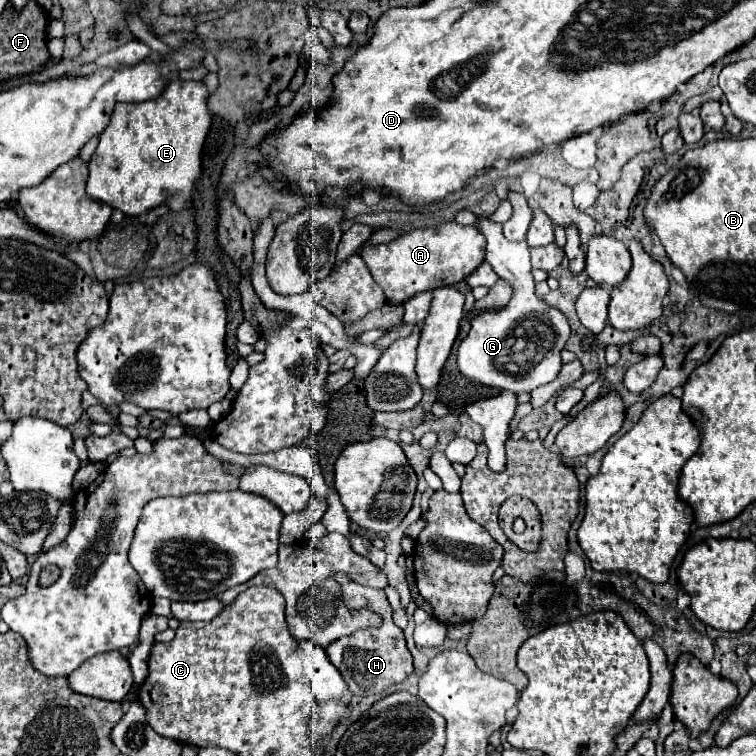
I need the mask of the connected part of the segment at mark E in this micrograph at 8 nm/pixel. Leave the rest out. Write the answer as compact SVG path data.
M173 78L167 90L149 102L141 104L117 104L111 116L109 126L99 138L95 154L89 162L89 178L87 178L87 194L93 200L109 204L115 210L121 210L127 216L141 216L159 206L167 206L169 210L187 210L193 202L193 192L201 178L201 154L207 132L211 128L211 118L207 110L207 88L201 82L183 82Z

